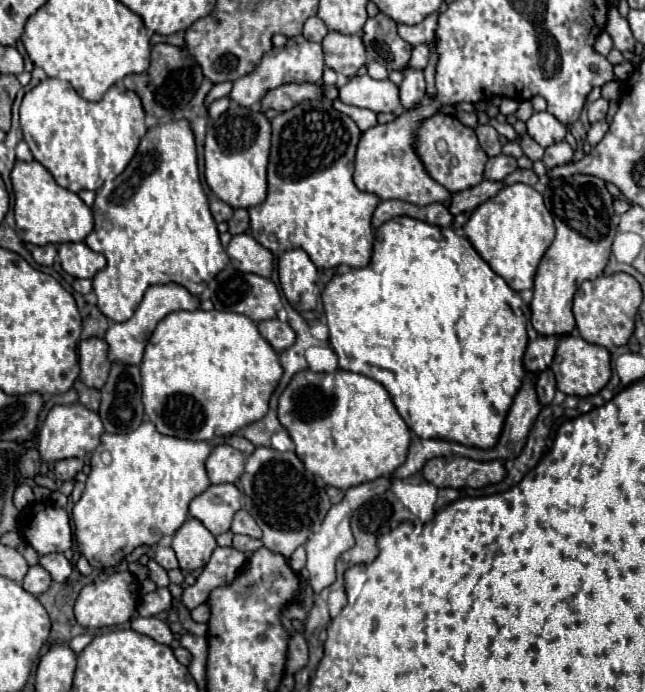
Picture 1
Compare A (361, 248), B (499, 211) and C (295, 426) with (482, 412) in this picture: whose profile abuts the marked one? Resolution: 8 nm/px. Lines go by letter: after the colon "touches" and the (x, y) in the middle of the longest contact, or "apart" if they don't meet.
A: touches (371, 255)
B: touches (498, 274)
C: touches (386, 391)

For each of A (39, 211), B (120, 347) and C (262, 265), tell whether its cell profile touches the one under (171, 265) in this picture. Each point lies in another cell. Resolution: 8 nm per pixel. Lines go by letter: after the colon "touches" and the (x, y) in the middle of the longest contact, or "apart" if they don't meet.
A: touches (93, 224)
B: touches (152, 285)
C: touches (228, 256)

